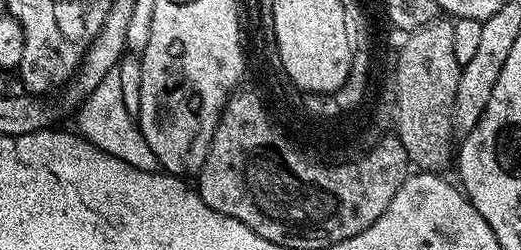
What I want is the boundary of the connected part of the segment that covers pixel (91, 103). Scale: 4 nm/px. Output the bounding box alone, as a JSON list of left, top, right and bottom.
[78,69,160,171]

